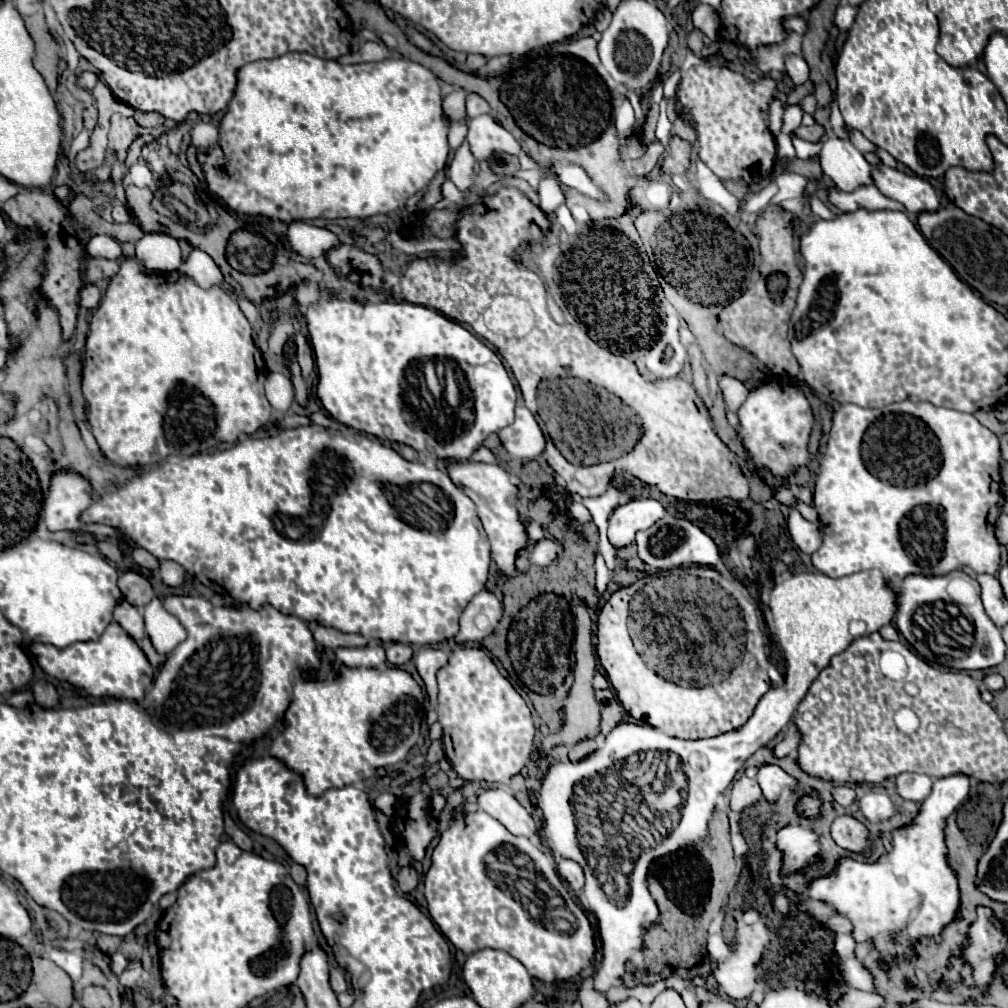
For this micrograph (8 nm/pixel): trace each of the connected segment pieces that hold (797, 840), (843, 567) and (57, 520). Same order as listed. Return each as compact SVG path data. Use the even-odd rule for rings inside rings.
M785 826L777 832L775 846L785 852L783 876L791 876L795 870L817 858L819 836L803 826Z
M897 402L897 404L877 408L877 410L861 408L857 404L841 404L833 414L827 448L825 448L825 454L819 464L815 492L813 492L813 508L819 514L819 524L821 524L821 532L823 532L823 542L821 542L819 550L811 554L813 566L825 576L855 574L861 570L879 570L879 572L883 572L887 586L893 590L897 590L897 586L909 574L945 576L953 570L961 570L963 566L971 568L975 574L997 574L999 562L1001 562L1001 548L995 538L995 522L997 522L999 510L1003 506L999 462L1001 462L999 436L993 434L989 428L985 428L973 414L965 414L965 412L951 410L951 408L937 408L929 402ZM917 506L921 506L921 508L935 506L935 508L939 508L939 516L909 516Z
M61 470L51 480L51 492L45 500L45 524L49 530L89 532L95 538L119 538L119 532L109 526L83 526L77 516L97 498L87 480L67 470Z

